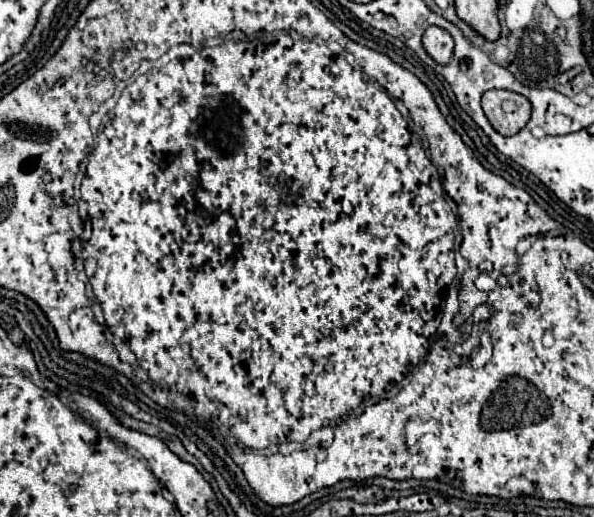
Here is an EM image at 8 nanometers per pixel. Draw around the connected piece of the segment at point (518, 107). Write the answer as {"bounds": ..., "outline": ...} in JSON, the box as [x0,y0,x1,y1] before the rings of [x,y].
{"bounds":[481,89,531,137],"outline":[[[503,89],[485,91],[481,97],[481,105],[493,129],[503,137],[519,133],[527,125],[531,115],[531,103],[525,97]]]}

